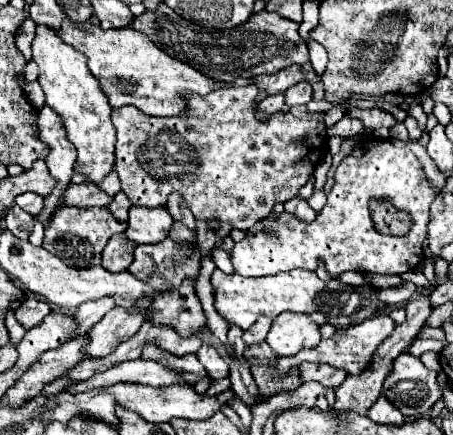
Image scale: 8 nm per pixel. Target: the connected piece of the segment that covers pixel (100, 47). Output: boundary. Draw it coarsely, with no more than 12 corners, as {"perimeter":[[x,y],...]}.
{"perimeter":[[65,18],[55,34],[87,56],[113,108],[177,116],[181,90],[231,86],[133,28]]}

